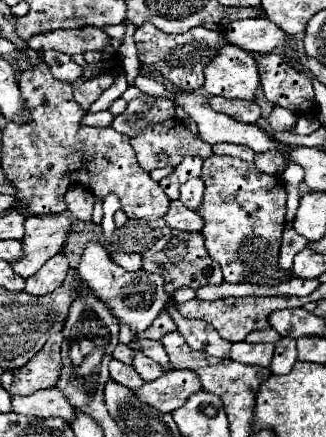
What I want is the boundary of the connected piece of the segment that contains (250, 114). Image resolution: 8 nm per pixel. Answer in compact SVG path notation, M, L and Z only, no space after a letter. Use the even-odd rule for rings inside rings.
M210 97L210 107L214 111L226 113L228 117L242 123L256 123L260 119L260 107L254 101L242 99L226 99L226 97Z

